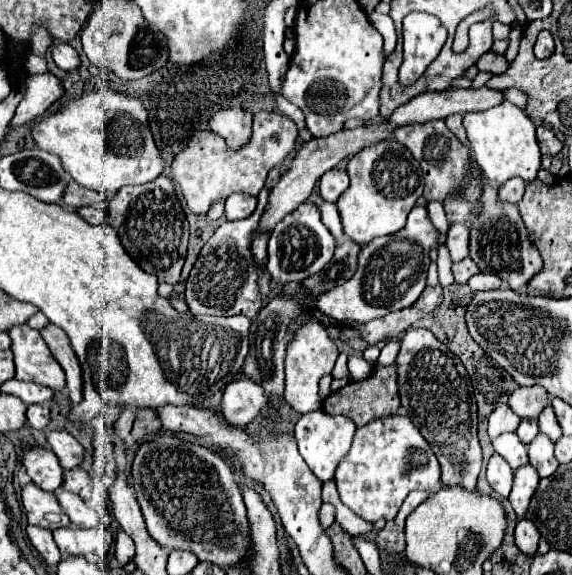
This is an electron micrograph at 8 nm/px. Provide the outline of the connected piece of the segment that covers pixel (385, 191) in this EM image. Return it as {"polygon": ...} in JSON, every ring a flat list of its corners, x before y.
{"polygon":[[383,140,355,154,347,164,347,174,351,184,339,196,337,208,341,214,343,234,359,246,369,244,373,238,399,232,405,226,409,210,423,194,421,168,417,160,395,140]]}

